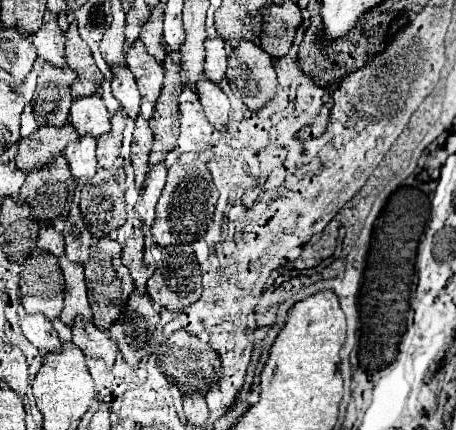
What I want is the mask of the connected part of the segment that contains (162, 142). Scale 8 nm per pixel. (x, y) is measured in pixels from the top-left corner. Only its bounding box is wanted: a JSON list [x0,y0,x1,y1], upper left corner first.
[148,48,182,168]

